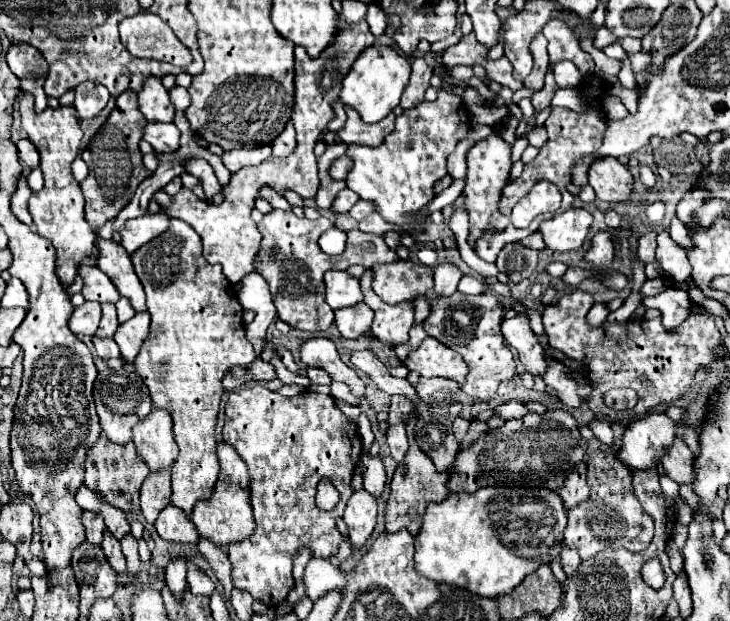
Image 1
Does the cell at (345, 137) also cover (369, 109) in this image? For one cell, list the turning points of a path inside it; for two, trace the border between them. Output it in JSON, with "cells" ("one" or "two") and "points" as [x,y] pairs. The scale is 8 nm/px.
{"cells":"two","points":[[345,106],[353,107],[353,110],[356,110],[357,114],[360,114],[360,117],[366,123],[379,123],[392,112]]}

